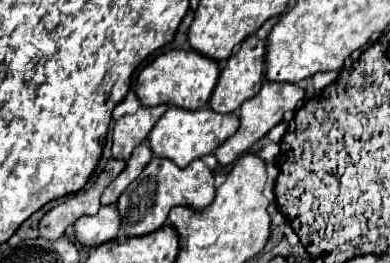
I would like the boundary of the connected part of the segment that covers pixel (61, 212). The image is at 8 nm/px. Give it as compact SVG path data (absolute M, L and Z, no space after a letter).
M111 159L105 165L105 171L95 179L91 189L83 189L69 197L67 201L55 205L45 217L39 221L39 237L45 237L49 241L59 239L69 225L73 225L75 219L83 215L95 215L99 211L99 197L105 191L105 187L125 169L125 161Z

